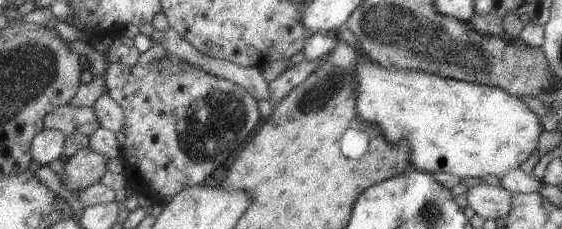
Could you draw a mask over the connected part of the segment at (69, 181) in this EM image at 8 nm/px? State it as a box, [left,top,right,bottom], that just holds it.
[60,147,108,196]

